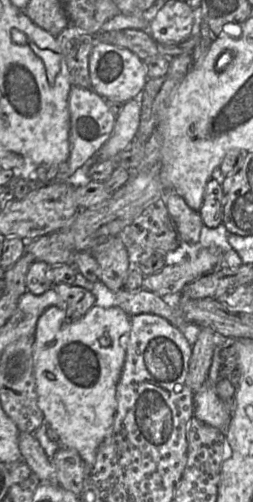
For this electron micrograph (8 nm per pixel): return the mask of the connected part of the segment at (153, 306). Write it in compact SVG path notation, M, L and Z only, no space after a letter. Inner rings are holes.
M121 289L115 293L115 306L120 307L130 317L149 313L167 319L184 334L191 346L197 339L199 326L186 322L177 310L149 290Z

